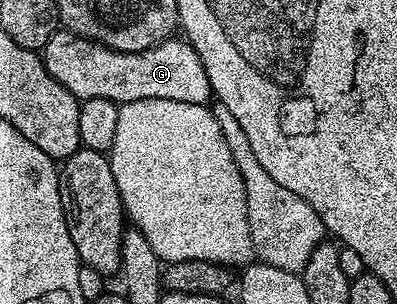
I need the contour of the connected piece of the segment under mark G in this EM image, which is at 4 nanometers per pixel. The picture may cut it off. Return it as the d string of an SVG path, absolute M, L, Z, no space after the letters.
M55 30L40 55L48 74L52 74L52 78L56 78L56 82L67 88L79 102L88 98L108 98L113 104L120 105L140 102L144 98L172 98L176 102L206 104L212 96L204 62L200 62L200 54L196 54L194 47L184 38L171 38L143 52L117 52L95 40L75 36L73 32Z

